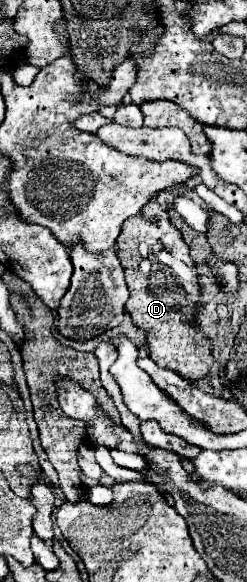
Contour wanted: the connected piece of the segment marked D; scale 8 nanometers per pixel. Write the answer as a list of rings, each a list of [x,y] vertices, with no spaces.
[[[156,198],[148,200],[136,216],[122,224],[122,232],[116,240],[116,256],[122,262],[130,290],[126,310],[136,326],[148,332],[150,358],[158,366],[170,368],[186,380],[204,378],[210,372],[214,358],[208,338],[192,322],[200,300],[196,266],[188,254],[186,242]]]

